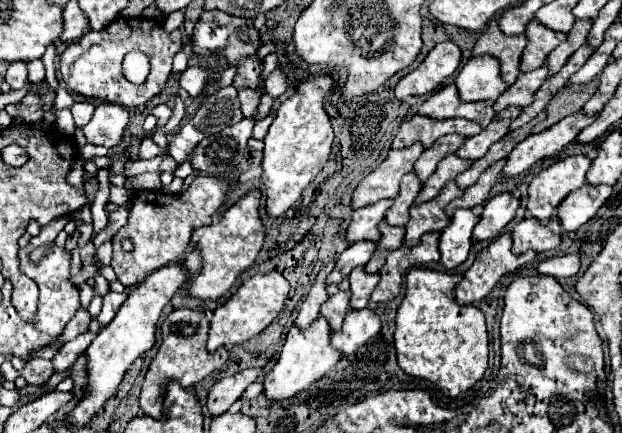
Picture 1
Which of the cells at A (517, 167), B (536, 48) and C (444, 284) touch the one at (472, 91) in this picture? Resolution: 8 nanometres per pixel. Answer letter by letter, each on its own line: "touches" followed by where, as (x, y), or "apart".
A: apart
B: apart
C: apart

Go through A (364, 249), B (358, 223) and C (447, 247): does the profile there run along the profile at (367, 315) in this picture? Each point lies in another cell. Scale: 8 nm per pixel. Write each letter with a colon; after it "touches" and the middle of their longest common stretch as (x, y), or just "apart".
A: apart
B: apart
C: apart

